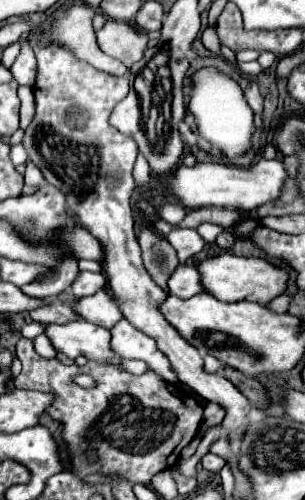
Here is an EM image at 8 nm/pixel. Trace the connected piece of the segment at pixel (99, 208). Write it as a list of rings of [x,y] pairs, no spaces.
[[[37,29],[29,35],[29,45],[39,61],[37,83],[33,87],[37,113],[33,123],[25,129],[23,147],[27,149],[29,159],[41,169],[47,183],[59,187],[67,195],[67,207],[101,241],[101,245],[105,245],[107,257],[103,267],[109,279],[107,285],[121,303],[127,321],[157,341],[157,347],[169,359],[171,369],[177,373],[181,383],[191,387],[201,399],[223,407],[223,433],[229,443],[239,443],[245,435],[251,403],[221,373],[207,373],[199,351],[189,345],[181,333],[165,321],[165,317],[161,317],[157,305],[165,301],[165,291],[153,283],[141,263],[141,249],[133,231],[135,221],[131,209],[131,195],[135,191],[131,169],[137,157],[137,145],[131,137],[125,137],[109,125],[113,107],[129,93],[129,81],[127,77],[115,77],[91,67],[65,47],[55,43],[43,45],[43,33],[45,29]]]

